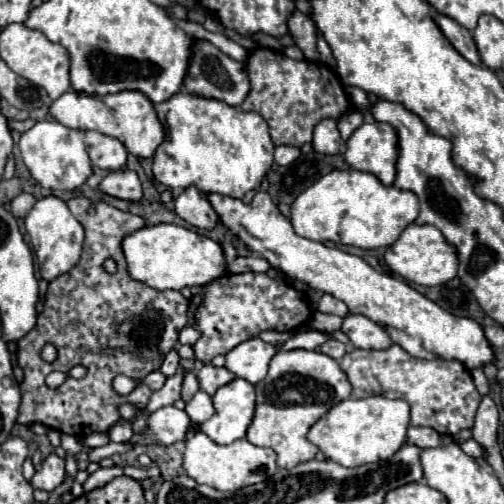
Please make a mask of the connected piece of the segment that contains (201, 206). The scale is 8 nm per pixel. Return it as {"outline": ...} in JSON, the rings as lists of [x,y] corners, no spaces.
{"outline":[[[187,188],[177,200],[175,200],[175,214],[189,222],[195,228],[201,230],[213,230],[219,222],[219,216],[211,208],[211,204],[205,200],[205,196],[197,188]]]}

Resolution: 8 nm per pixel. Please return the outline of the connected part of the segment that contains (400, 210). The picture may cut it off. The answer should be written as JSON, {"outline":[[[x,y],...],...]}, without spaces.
{"outline":[[[333,170],[303,190],[291,204],[291,226],[297,236],[373,250],[391,246],[419,214],[413,192],[383,186],[373,174],[359,170]]]}

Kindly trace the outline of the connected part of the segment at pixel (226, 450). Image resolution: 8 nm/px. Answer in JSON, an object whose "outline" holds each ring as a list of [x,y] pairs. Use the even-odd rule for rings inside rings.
{"outline":[[[195,432],[183,452],[183,470],[197,482],[207,484],[221,492],[237,492],[239,488],[263,482],[277,470],[275,452],[271,448],[259,448],[247,440],[235,440],[233,444],[219,446],[211,442],[203,432]]]}

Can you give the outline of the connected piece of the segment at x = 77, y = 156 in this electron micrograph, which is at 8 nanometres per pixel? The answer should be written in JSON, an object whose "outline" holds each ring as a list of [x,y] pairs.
{"outline":[[[55,120],[37,122],[31,130],[21,134],[21,156],[31,176],[43,186],[51,190],[75,190],[87,182],[93,174],[91,160],[87,156],[87,148],[83,142],[83,130],[71,130]]]}

